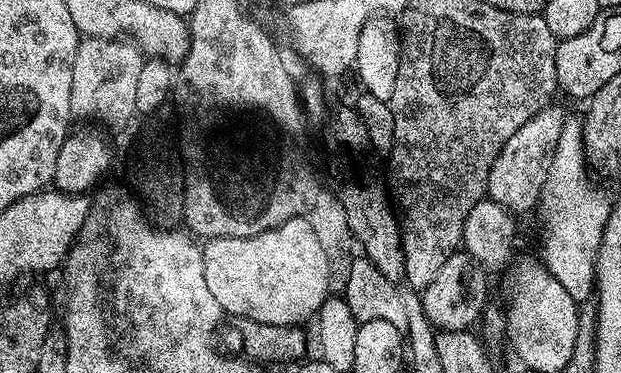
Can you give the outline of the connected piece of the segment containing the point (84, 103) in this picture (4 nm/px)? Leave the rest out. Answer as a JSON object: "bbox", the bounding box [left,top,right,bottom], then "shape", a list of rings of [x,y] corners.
{"bbox":[70,37,146,127],"shape":[[[128,37],[114,39],[81,38],[74,57],[74,81],[70,81],[73,116],[97,119],[112,127],[124,127],[137,114],[138,76],[146,55]]]}

